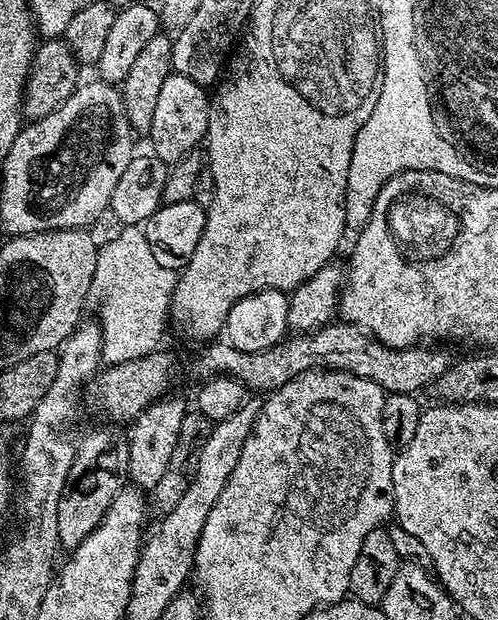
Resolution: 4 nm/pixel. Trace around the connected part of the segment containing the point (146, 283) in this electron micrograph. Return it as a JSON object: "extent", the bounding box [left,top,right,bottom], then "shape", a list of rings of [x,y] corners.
{"extent":[89,225,178,366],"shape":[[[124,225],[119,231],[99,247],[97,269],[94,270],[89,294],[99,316],[97,322],[102,332],[103,361],[109,366],[135,361],[160,347],[178,280],[174,269],[154,260],[142,227]]]}

